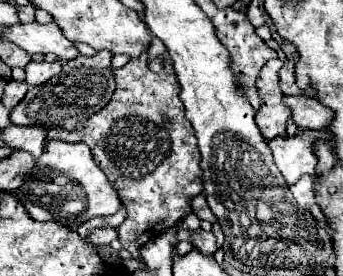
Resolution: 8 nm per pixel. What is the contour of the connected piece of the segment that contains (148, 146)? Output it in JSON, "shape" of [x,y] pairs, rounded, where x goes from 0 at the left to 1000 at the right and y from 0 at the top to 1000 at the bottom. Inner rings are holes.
{"shape":[[[429,199],[411,214],[376,221],[353,250],[329,250],[341,322],[318,380],[306,380],[248,460],[224,475],[143,475],[143,511],[195,511],[195,518],[248,518],[259,525],[277,591],[306,620],[312,649],[341,678],[353,728],[370,757],[370,793],[341,822],[353,888],[399,931],[405,902],[469,837],[510,822],[545,772],[557,772],[557,728],[592,692],[592,641],[586,641],[586,562],[574,540],[574,504],[563,482],[557,446],[539,431],[539,395],[522,359],[522,301],[510,272],[464,272],[429,243]]]}

